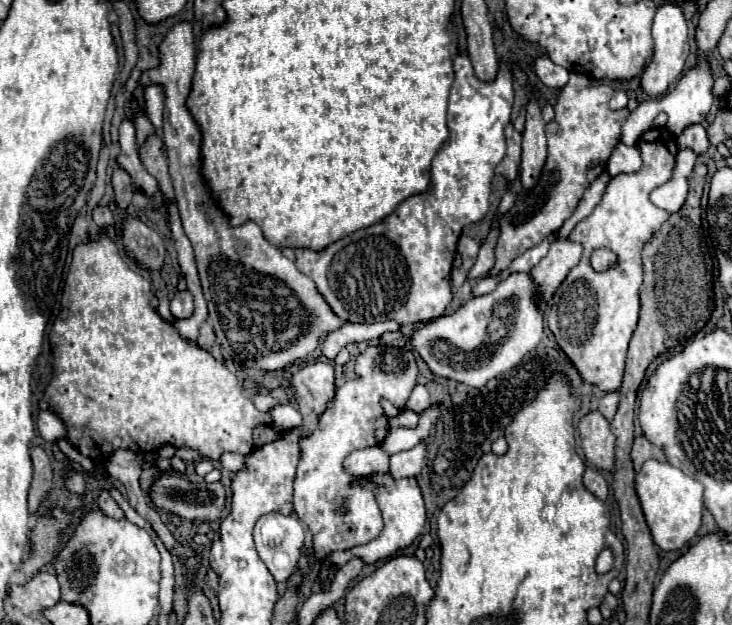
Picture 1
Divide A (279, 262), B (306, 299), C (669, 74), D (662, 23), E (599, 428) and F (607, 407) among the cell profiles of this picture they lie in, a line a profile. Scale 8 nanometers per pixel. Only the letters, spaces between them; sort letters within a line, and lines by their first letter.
A B
C D
E
F

